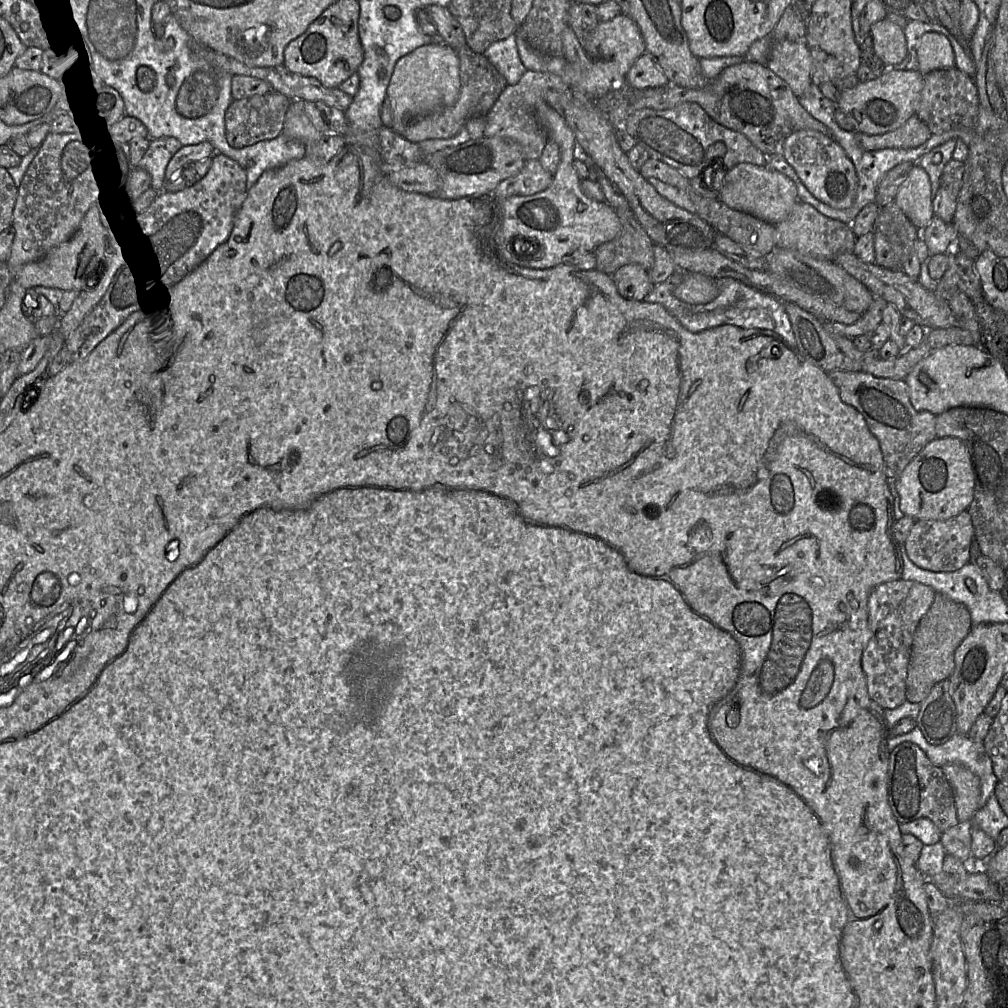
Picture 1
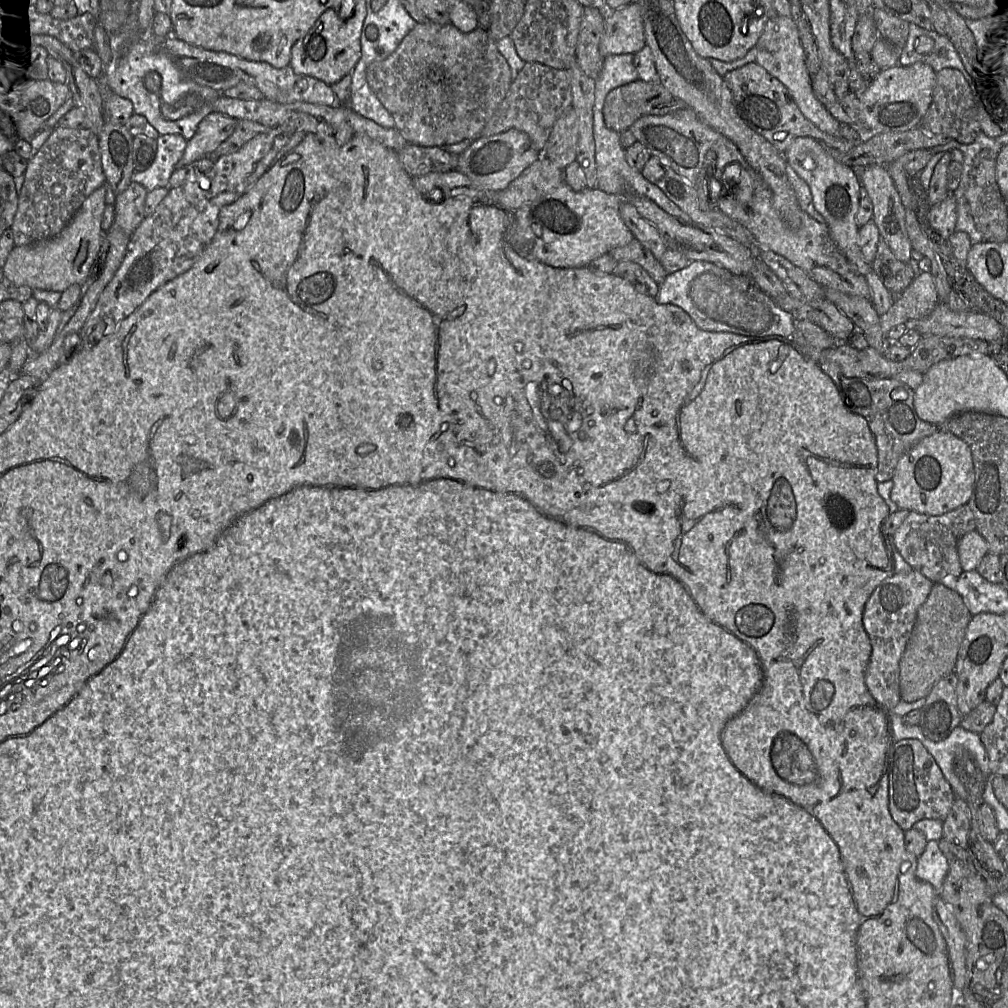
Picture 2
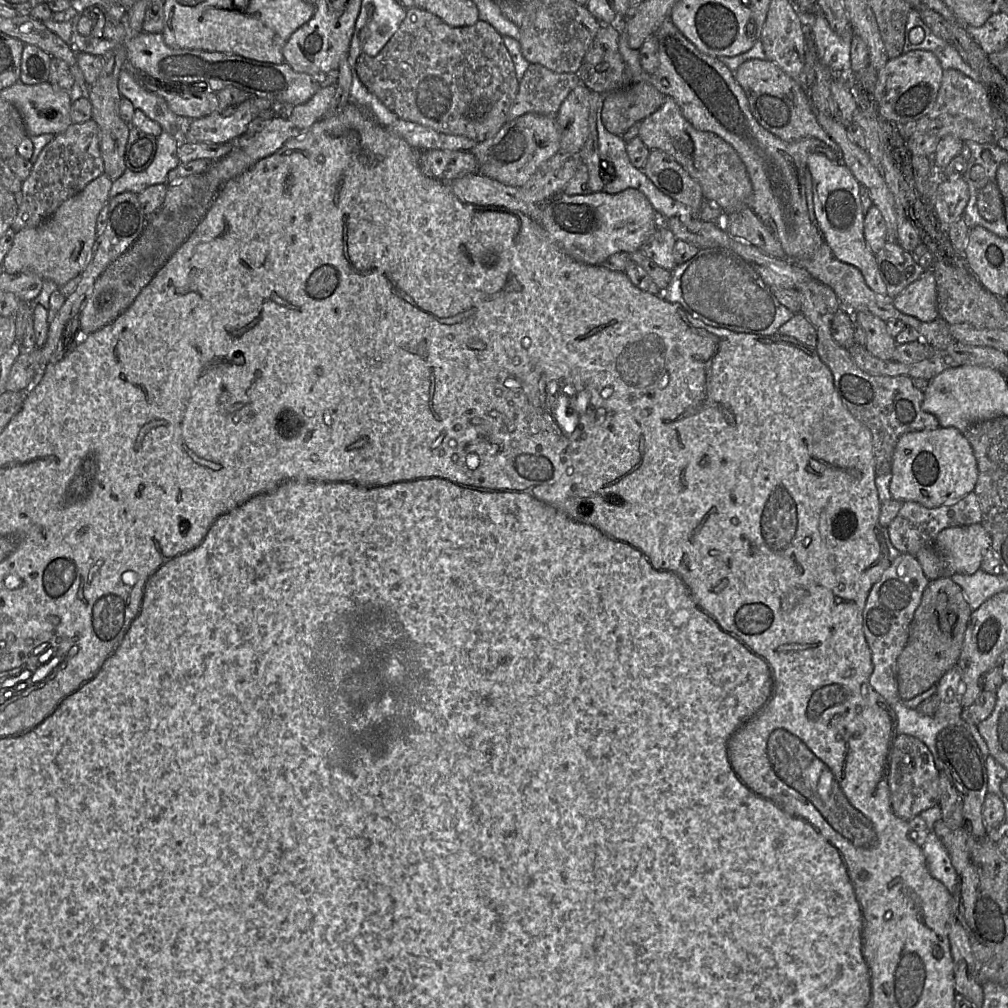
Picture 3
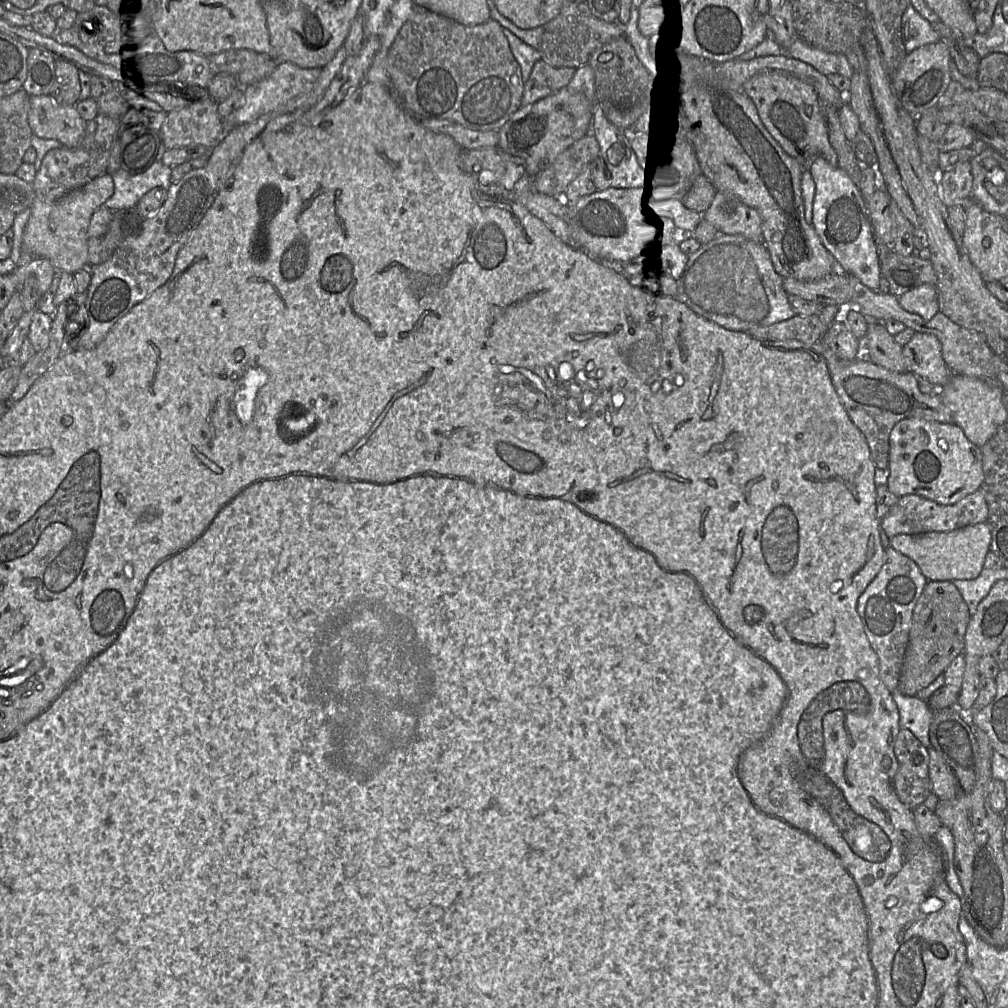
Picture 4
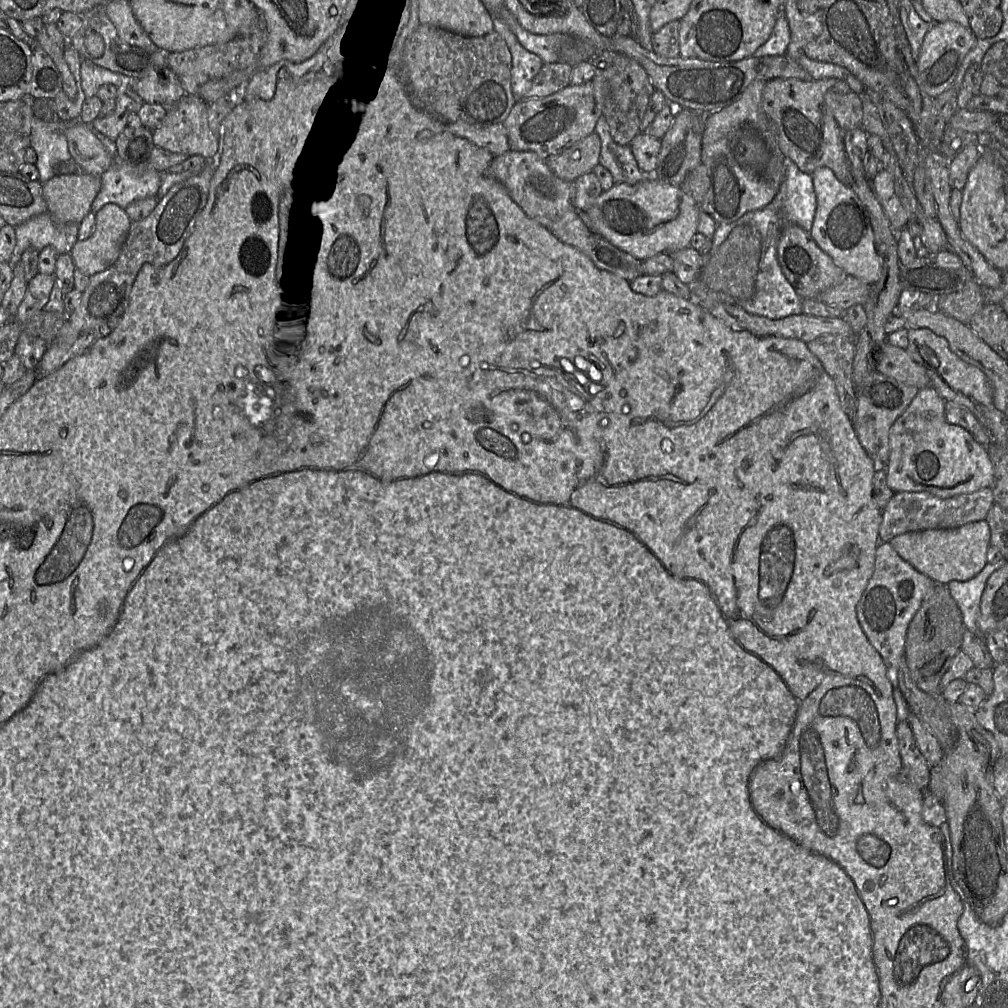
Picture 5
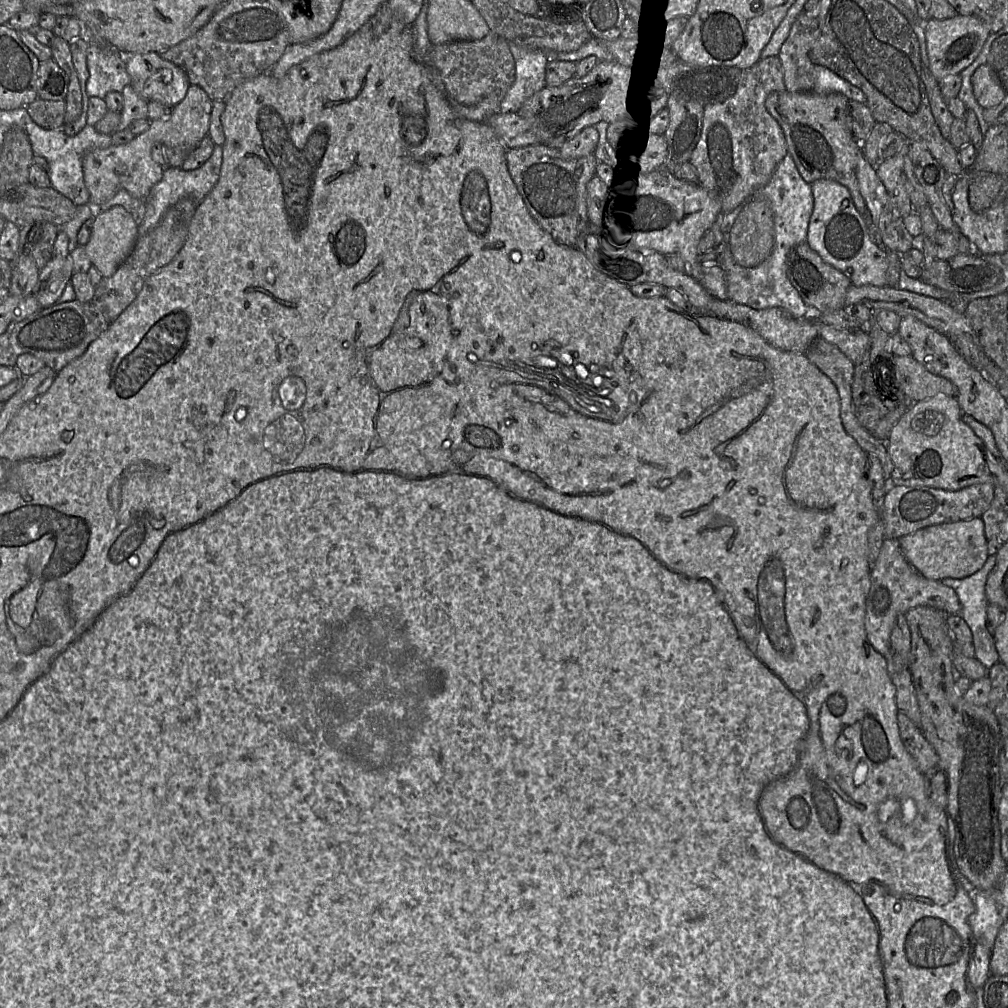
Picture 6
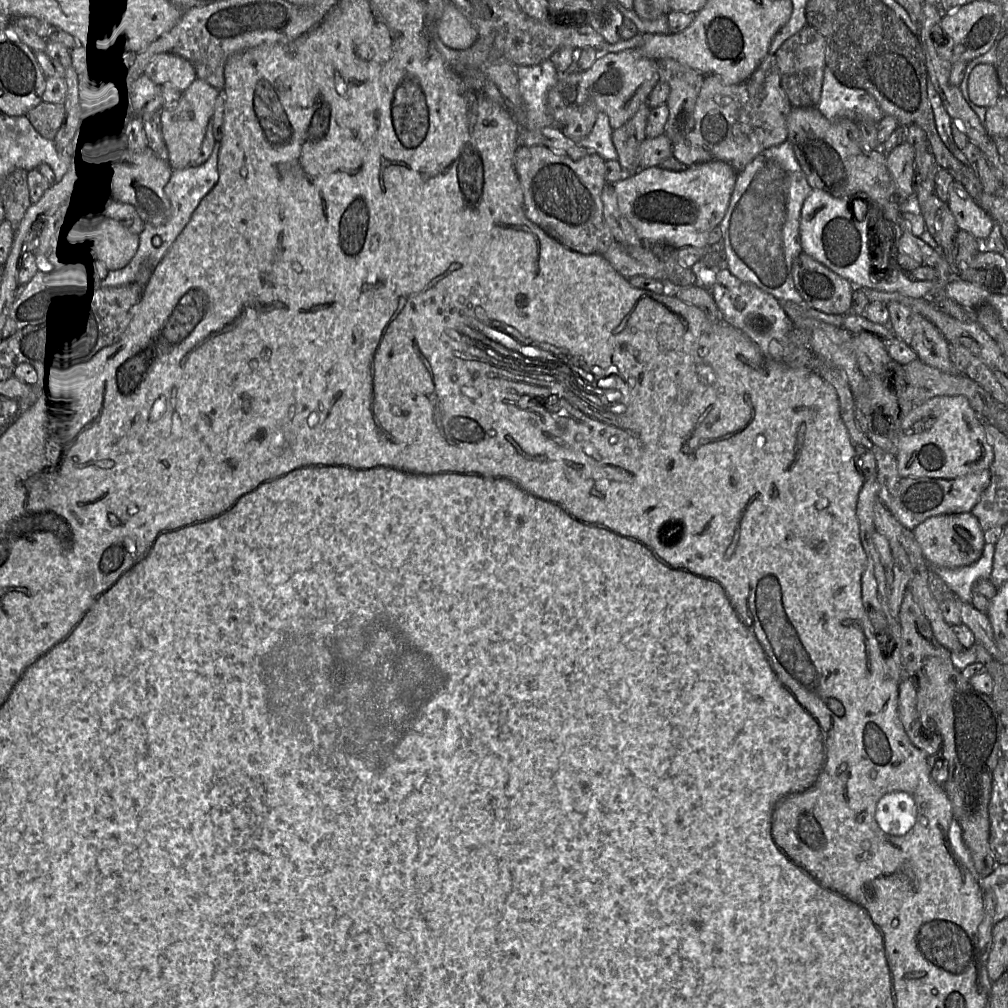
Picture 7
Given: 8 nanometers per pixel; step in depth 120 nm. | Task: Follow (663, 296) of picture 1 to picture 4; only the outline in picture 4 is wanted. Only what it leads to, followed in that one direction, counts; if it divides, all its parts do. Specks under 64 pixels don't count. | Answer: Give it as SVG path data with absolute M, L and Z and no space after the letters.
M719 233L689 255L679 280L676 299L728 330L747 332L750 328L770 326L797 315L783 288L783 277L775 271L763 241Z

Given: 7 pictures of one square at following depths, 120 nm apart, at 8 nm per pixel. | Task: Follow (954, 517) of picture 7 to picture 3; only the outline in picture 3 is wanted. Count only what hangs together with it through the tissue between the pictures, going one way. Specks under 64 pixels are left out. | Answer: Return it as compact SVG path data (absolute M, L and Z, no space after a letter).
M981 523L946 528L938 534L933 549L947 564L948 577L953 574L972 575L981 569L985 554L992 549L992 534Z

